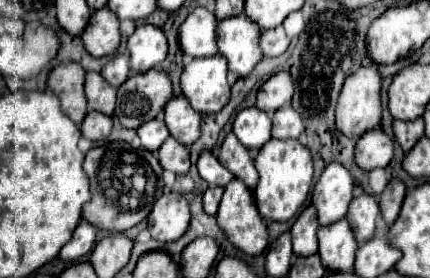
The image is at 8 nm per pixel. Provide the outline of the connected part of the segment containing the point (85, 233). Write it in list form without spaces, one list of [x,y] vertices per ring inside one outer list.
[[[80,220],[80,224],[76,226],[70,242],[66,242],[60,250],[60,258],[66,262],[74,262],[82,256],[86,256],[96,240],[96,228],[92,224],[88,224],[86,220]]]

